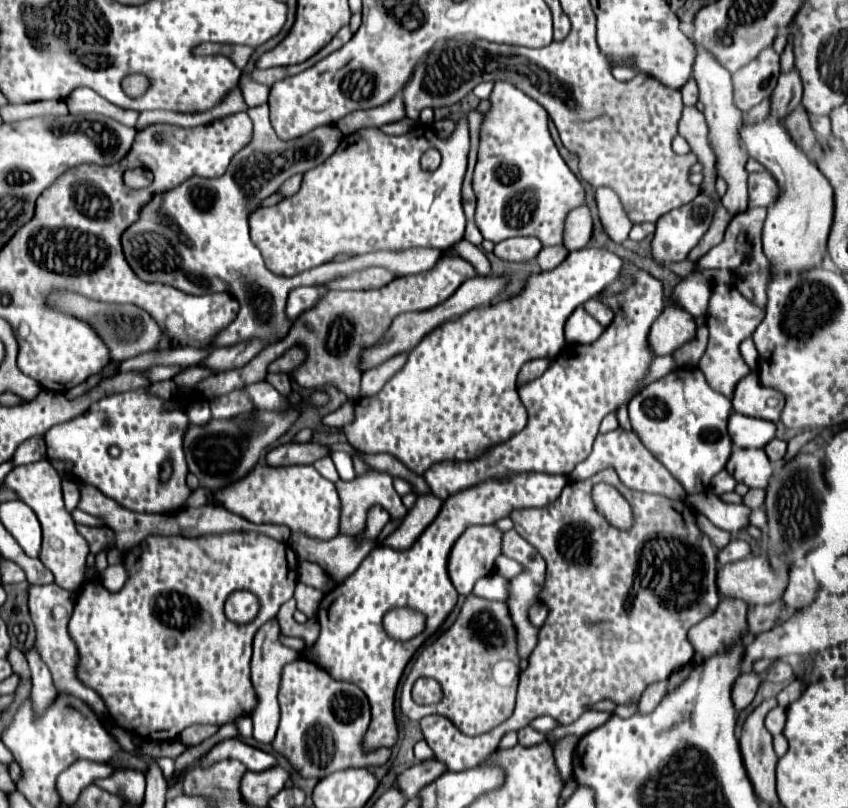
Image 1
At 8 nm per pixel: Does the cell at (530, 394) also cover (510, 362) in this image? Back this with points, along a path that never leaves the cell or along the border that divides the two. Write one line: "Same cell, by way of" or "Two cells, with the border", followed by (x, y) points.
Two cells, with the border (480, 456), (484, 451), (488, 450), (488, 447), (508, 440), (527, 425), (528, 414), (521, 402), (518, 385)

